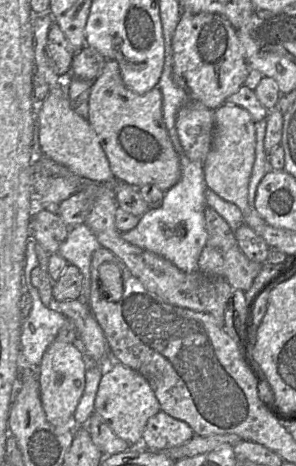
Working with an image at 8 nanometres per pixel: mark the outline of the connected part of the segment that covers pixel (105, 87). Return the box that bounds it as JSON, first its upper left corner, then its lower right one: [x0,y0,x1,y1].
[88,60,180,192]

